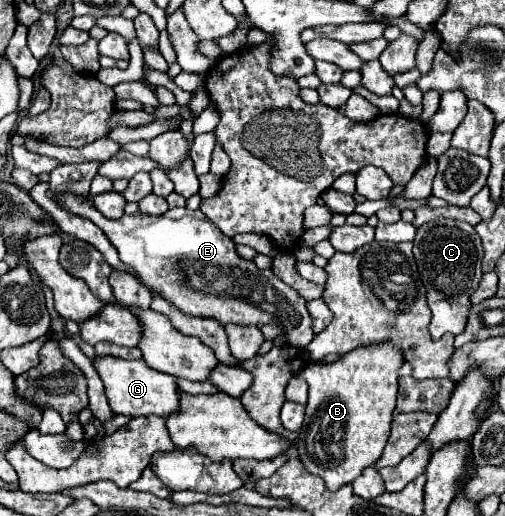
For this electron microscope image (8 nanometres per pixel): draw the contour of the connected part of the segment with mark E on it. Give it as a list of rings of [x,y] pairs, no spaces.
[[[73,194],[55,200],[63,202],[73,214],[97,224],[117,248],[121,262],[131,266],[149,290],[167,298],[181,312],[197,318],[213,318],[223,326],[277,324],[287,342],[297,348],[307,348],[313,340],[313,316],[307,310],[307,300],[275,278],[271,270],[259,270],[253,260],[241,258],[235,242],[221,234],[201,210],[171,208],[161,216],[123,214],[119,220],[109,220],[89,200]]]

